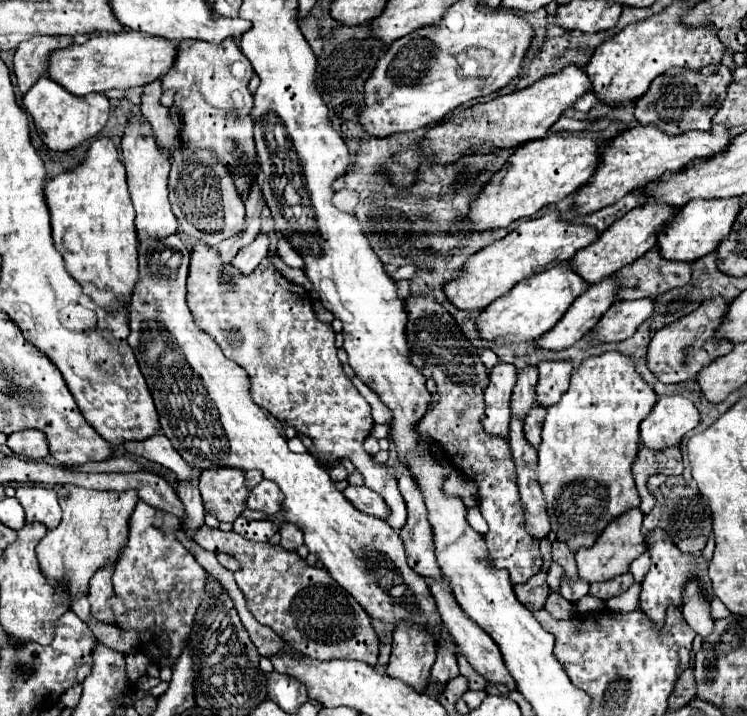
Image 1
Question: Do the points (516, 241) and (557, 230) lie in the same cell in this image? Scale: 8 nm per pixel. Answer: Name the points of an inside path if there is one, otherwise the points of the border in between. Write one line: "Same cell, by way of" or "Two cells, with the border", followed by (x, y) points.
Same cell, by way of (541, 241)

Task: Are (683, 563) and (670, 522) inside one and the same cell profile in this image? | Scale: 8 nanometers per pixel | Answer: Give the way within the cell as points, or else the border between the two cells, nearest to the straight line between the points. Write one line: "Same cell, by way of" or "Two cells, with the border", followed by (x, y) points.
Two cells, with the border (648, 545), (652, 542), (650, 533), (655, 528), (658, 528), (666, 531), (680, 551), (689, 554), (702, 553)

